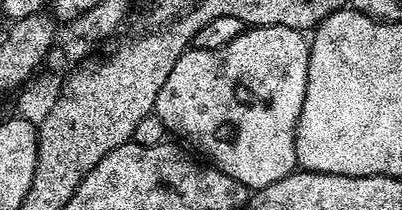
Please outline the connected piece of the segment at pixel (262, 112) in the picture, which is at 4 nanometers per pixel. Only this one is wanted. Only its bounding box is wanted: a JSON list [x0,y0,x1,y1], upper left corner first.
[153,27,311,189]

